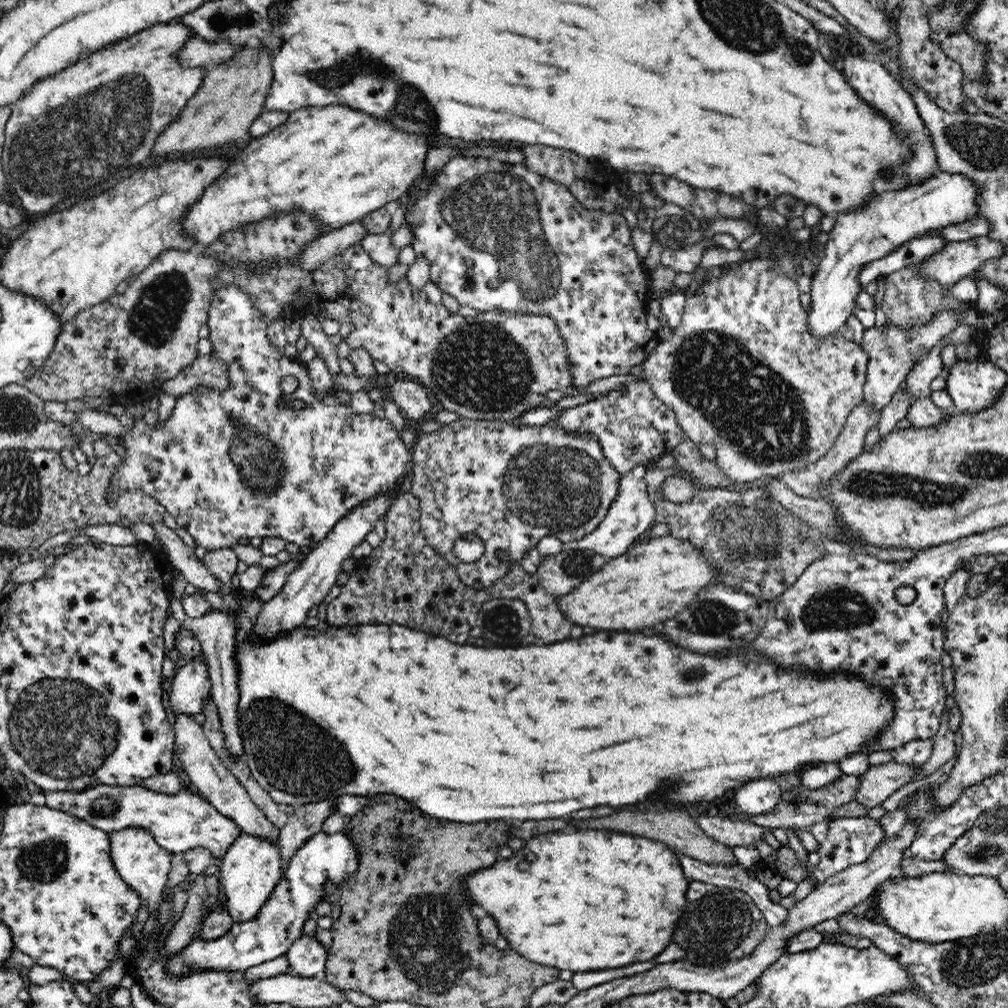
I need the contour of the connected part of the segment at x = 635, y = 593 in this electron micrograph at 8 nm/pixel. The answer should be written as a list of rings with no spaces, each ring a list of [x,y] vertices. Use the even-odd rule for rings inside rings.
[[[672,535],[647,539],[634,543],[629,551],[611,558],[588,580],[584,580],[572,592],[557,598],[560,611],[574,625],[591,626],[604,631],[637,632],[653,627],[682,612],[696,594],[708,584],[718,582],[714,568],[704,560],[702,551],[688,541]]]

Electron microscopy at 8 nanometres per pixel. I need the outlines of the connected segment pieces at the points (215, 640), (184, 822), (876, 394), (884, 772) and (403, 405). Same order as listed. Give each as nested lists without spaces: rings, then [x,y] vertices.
[[[172,596],[172,604],[168,604],[172,608],[172,615],[178,620],[180,629],[188,629],[196,635],[196,639],[200,641],[202,654],[208,665],[208,676],[211,682],[211,697],[213,703],[216,704],[219,716],[223,722],[223,732],[225,735],[225,746],[235,757],[235,760],[243,760],[244,758],[244,741],[240,737],[240,720],[238,720],[238,701],[240,700],[239,676],[237,673],[237,662],[235,661],[235,644],[237,641],[237,625],[234,617],[224,613],[215,607],[211,608],[207,613],[196,618],[190,618],[184,612],[182,603]]]
[[[99,785],[82,792],[44,791],[35,800],[48,808],[60,809],[88,821],[94,828],[114,832],[122,828],[147,828],[162,849],[170,853],[187,852],[194,848],[209,851],[219,863],[232,844],[238,840],[241,829],[231,817],[218,812],[198,793],[184,792],[167,796],[142,786],[124,787]]]
[[[940,312],[940,316],[932,319],[931,323],[914,325],[910,331],[902,331],[898,325],[888,325],[888,322],[883,329],[878,329],[876,325],[865,328],[862,343],[859,344],[868,355],[868,378],[863,387],[863,400],[881,412],[899,390],[900,384],[905,382],[905,376],[916,362],[928,352],[928,348],[934,348],[941,338],[948,336],[958,326],[960,318],[957,312]]]
[[[904,763],[870,765],[860,776],[860,792],[855,800],[867,809],[878,806],[904,785],[914,782],[914,778],[920,774],[921,768]]]
[[[398,380],[392,384],[389,393],[407,420],[422,421],[424,414],[432,409],[432,402],[422,384]]]

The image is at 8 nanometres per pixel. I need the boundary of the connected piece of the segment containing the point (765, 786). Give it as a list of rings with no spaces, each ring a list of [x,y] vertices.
[[[752,780],[734,792],[737,809],[748,815],[773,811],[781,797],[780,784],[776,780]]]

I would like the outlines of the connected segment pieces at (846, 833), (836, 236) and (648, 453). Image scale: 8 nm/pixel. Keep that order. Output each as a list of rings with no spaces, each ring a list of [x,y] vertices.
[[[839,817],[830,820],[826,840],[819,844],[820,862],[813,867],[814,880],[822,884],[837,872],[866,862],[880,848],[884,840],[884,832],[880,828],[878,820],[870,817]]]
[[[939,170],[921,184],[895,191],[882,191],[878,196],[873,196],[866,207],[834,215],[836,222],[829,233],[830,242],[823,247],[820,264],[812,277],[812,304],[807,313],[807,327],[812,328],[820,340],[836,334],[858,306],[858,292],[864,290],[858,283],[858,274],[868,262],[882,260],[908,240],[929,236],[932,232],[943,231],[951,224],[975,219],[980,214],[980,199],[982,188],[971,177],[962,176],[959,172]]]
[[[645,380],[625,383],[621,389],[611,389],[591,401],[561,408],[560,416],[554,421],[555,426],[566,432],[570,429],[576,433],[595,433],[603,455],[621,475],[632,470],[636,464],[648,467],[652,458],[672,454],[672,450],[687,438],[672,409],[656,398]]]

